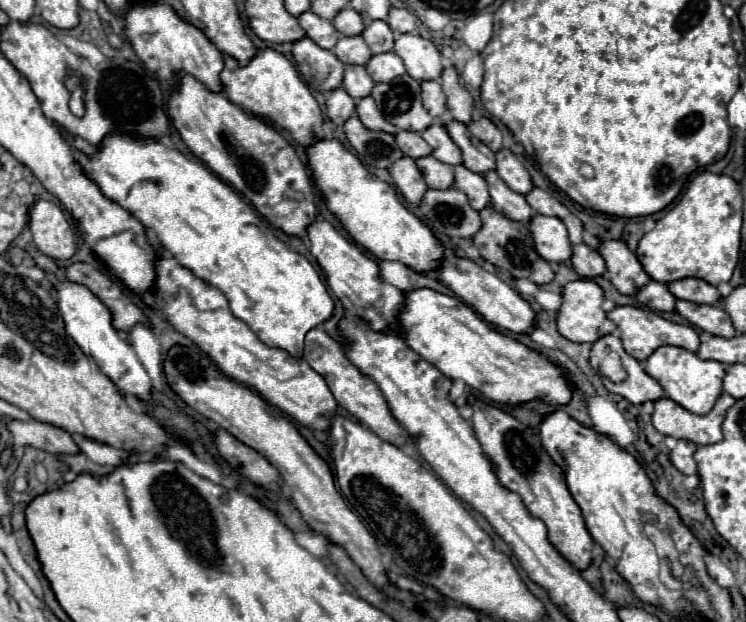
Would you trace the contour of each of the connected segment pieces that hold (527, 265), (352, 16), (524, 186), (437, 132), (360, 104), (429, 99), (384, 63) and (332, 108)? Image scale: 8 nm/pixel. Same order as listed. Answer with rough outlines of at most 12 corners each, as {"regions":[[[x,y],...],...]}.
{"regions":[[[493,208],[473,236],[481,258],[513,278],[549,284],[553,268],[529,224]],[[345,8],[333,26],[345,36],[357,36],[365,24],[359,12]],[[511,150],[497,152],[497,174],[519,194],[533,190],[527,168]],[[435,122],[421,136],[437,160],[463,164],[445,124]],[[371,96],[357,100],[357,116],[369,130],[395,134]],[[437,80],[421,82],[425,110],[441,118],[447,98]],[[395,52],[373,56],[365,68],[375,82],[405,74]],[[343,88],[329,92],[327,116],[337,126],[355,112]]]}

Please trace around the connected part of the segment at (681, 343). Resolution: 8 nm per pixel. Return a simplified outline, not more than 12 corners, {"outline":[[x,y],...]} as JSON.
{"outline":[[615,306],[627,354],[645,362],[661,346],[697,352],[695,328],[651,310]]}

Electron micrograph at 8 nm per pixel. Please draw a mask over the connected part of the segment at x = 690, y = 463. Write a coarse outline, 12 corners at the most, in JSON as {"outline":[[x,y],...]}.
{"outline":[[679,440],[669,454],[673,466],[683,474],[697,474],[693,460],[699,446]]}

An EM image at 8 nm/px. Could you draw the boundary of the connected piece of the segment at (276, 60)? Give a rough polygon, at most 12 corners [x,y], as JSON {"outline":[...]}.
{"outline":[[273,48],[223,56],[227,98],[291,132],[323,138],[323,116],[293,62]]}

